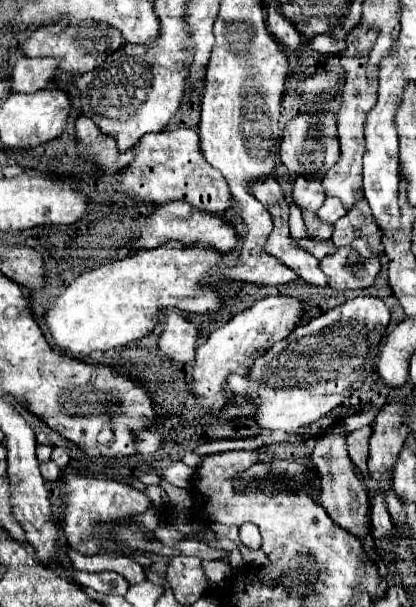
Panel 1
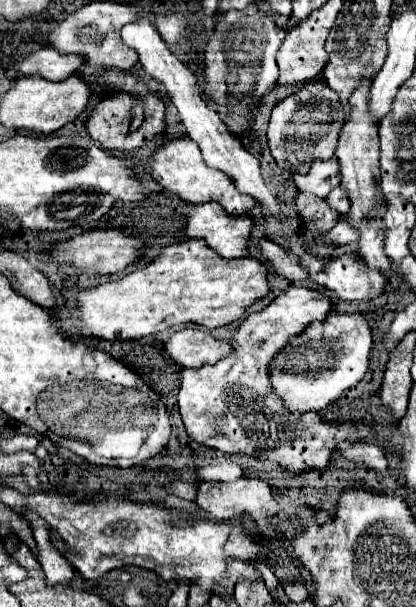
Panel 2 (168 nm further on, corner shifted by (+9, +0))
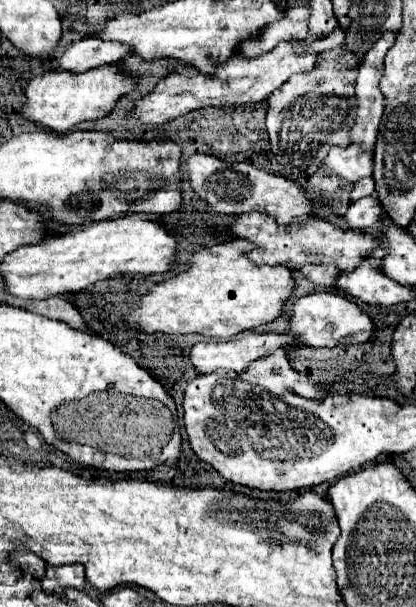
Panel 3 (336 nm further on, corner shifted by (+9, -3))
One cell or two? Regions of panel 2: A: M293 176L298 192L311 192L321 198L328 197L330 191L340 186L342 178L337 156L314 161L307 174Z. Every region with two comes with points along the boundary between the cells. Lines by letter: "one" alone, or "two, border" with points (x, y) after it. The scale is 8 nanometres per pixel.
A: one

